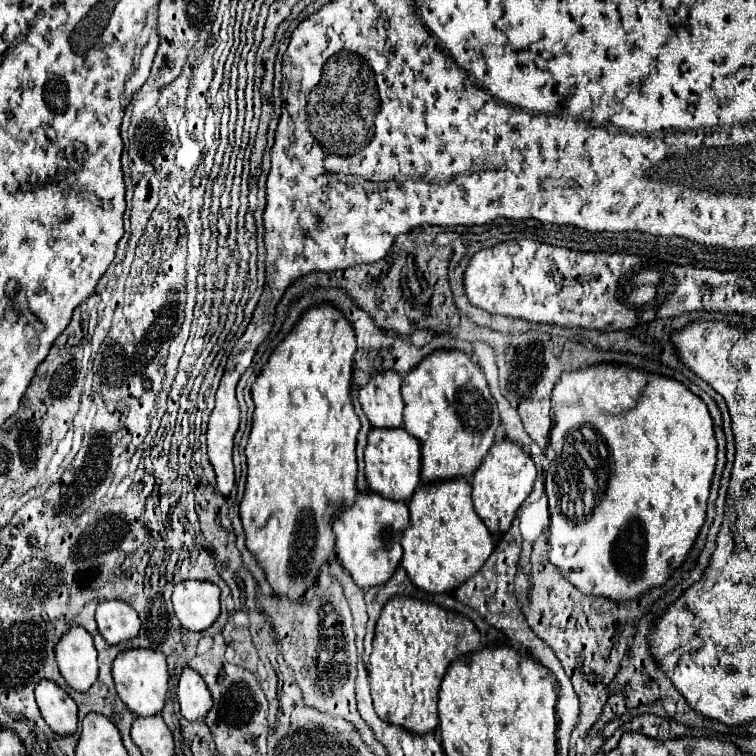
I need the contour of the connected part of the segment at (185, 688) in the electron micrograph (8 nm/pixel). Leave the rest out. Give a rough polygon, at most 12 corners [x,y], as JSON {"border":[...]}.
{"border":[[189,666],[177,684],[177,700],[187,720],[209,710],[207,684]]}

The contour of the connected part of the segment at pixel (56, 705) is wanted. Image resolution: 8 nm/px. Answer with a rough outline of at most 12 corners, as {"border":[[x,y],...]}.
{"border":[[53,680],[35,700],[53,732],[77,730],[77,704]]}

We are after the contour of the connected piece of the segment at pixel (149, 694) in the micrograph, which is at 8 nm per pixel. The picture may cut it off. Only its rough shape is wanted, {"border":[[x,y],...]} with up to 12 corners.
{"border":[[119,652],[111,674],[135,716],[163,710],[169,676],[161,652]]}

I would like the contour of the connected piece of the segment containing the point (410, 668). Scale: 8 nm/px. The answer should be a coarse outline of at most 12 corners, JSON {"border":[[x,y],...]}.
{"border":[[391,598],[367,666],[377,716],[439,724],[447,666],[477,648],[469,618]]}

